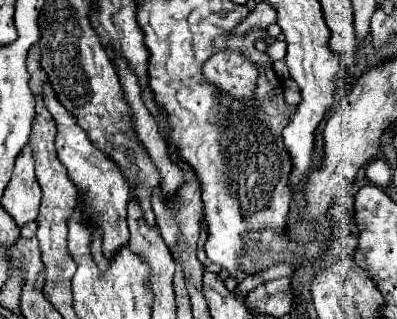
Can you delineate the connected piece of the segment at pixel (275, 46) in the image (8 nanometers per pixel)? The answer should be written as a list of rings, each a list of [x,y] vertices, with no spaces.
[[[276,39],[272,45],[268,45],[266,53],[268,53],[268,57],[270,57],[272,61],[284,59],[284,55],[286,55],[286,43],[284,43],[284,39]]]

